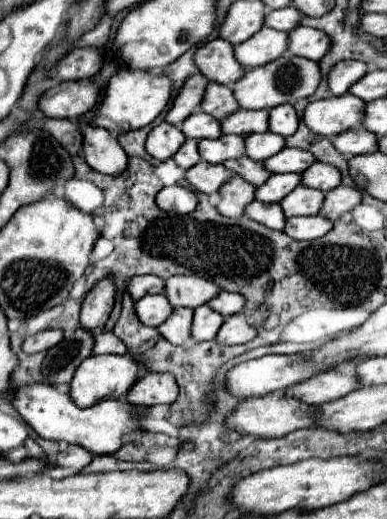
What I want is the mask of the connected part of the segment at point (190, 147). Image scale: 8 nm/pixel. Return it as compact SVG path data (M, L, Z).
M188 138L188 140L182 144L182 148L172 156L172 160L174 160L180 168L188 170L190 166L194 166L194 164L200 160L200 154L198 154L196 146L198 146L198 142L192 140L192 138Z

